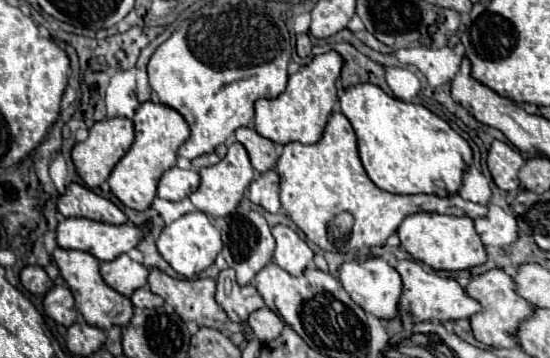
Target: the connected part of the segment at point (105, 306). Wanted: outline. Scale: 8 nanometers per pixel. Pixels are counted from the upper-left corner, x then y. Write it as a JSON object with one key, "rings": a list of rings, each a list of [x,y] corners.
{"rings":[[[57,247],[53,259],[55,259],[55,265],[59,267],[59,271],[63,269],[63,279],[67,281],[67,285],[75,297],[77,309],[81,311],[83,319],[89,325],[99,327],[99,329],[109,329],[113,325],[125,327],[131,321],[131,317],[133,317],[131,299],[123,297],[121,293],[117,293],[109,285],[105,285],[105,281],[99,275],[99,261],[93,255],[83,253],[83,251],[65,251],[65,249]]]}

